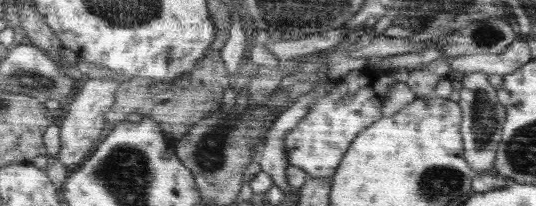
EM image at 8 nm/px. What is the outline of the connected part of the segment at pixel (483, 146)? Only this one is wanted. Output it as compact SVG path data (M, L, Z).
M468 72L461 78L458 105L463 112L460 132L463 138L463 156L469 170L476 175L486 175L495 164L495 154L501 140L503 122L506 120L505 107L499 102L496 88L489 83L487 74Z

